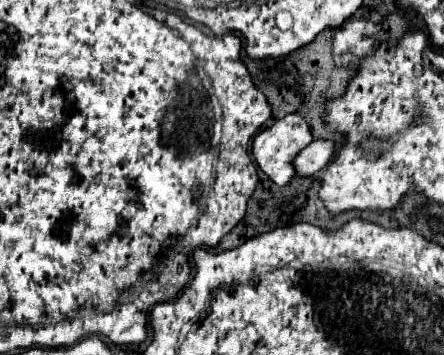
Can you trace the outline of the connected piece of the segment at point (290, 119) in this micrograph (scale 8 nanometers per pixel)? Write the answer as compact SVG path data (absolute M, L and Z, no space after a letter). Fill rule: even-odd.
M288 114L280 120L276 120L272 126L268 126L266 130L258 132L252 140L252 156L258 164L258 168L278 186L286 186L292 178L294 178L294 166L292 160L296 158L296 154L306 148L312 142L312 132L306 124L306 120L298 114Z

